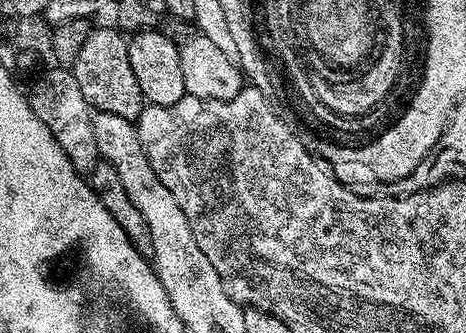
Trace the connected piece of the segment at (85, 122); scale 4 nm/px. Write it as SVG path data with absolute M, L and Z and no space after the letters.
M53 69L47 74L40 75L35 80L34 87L28 90L30 106L36 112L36 116L44 120L44 124L50 129L60 148L64 148L74 169L79 172L89 172L100 161L92 107L84 100L84 92L80 92L80 84L76 84L73 69Z

